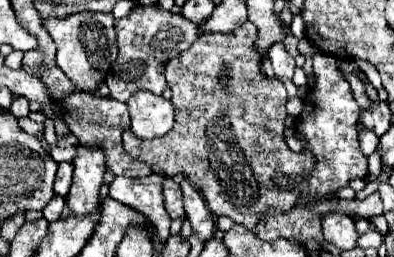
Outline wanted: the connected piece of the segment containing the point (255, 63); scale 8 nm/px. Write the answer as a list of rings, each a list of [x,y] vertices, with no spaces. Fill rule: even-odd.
[[[244,22],[240,28],[222,34],[222,32],[208,32],[200,40],[196,40],[184,54],[172,58],[166,64],[166,80],[172,88],[172,104],[176,112],[174,128],[162,136],[148,142],[138,140],[132,130],[124,130],[124,150],[142,162],[148,162],[152,172],[164,174],[166,178],[176,176],[182,172],[188,182],[198,188],[204,198],[206,206],[216,216],[228,216],[236,224],[246,226],[250,232],[256,232],[256,222],[260,222],[260,214],[268,210],[292,210],[298,202],[298,190],[280,192],[274,184],[274,174],[282,172],[290,180],[304,176],[314,158],[308,150],[297,154],[286,146],[282,140],[284,136],[284,120],[286,120],[286,88],[278,78],[268,78],[260,70],[260,54],[256,54],[256,26],[252,22]]]

